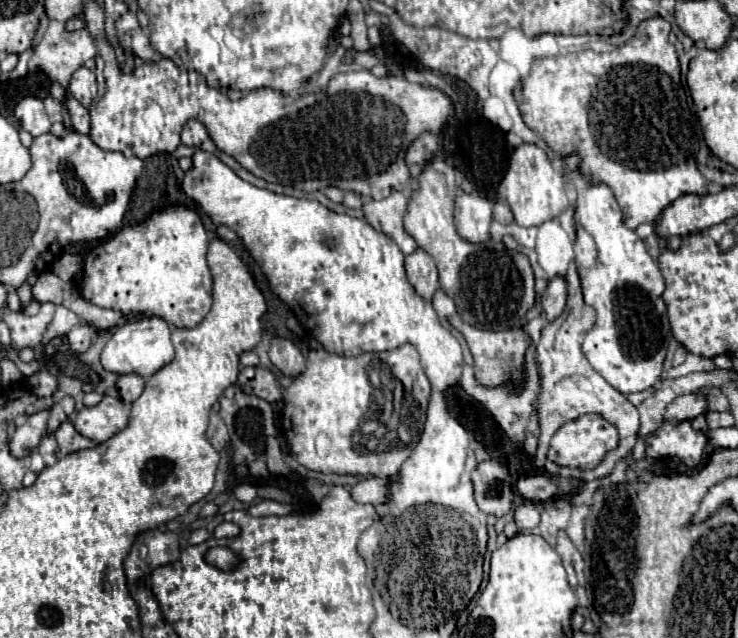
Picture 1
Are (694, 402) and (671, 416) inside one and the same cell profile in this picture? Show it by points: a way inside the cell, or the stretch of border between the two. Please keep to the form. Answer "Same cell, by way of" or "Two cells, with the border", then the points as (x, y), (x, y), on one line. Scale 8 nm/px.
Same cell, by way of (681, 407)

